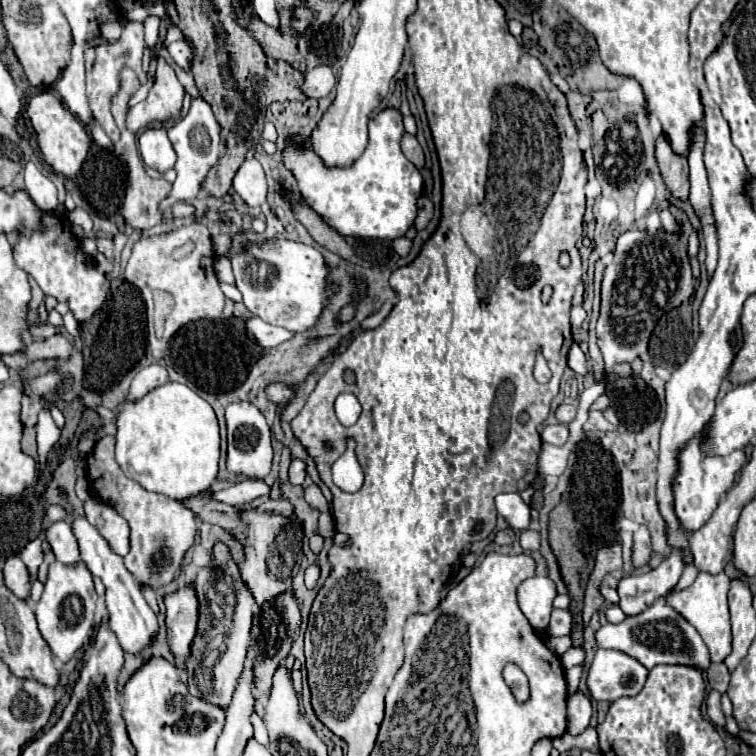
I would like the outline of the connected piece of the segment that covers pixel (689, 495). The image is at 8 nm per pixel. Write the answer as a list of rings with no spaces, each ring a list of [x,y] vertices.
[[[700,432],[678,452],[678,472],[676,472],[676,480],[672,480],[672,494],[674,494],[672,508],[676,512],[676,518],[680,520],[680,528],[684,528],[686,534],[702,528],[710,520],[722,494],[726,494],[732,488],[736,474],[748,462],[744,450],[732,452],[728,456],[704,454],[700,450],[702,440],[704,440],[704,434]]]

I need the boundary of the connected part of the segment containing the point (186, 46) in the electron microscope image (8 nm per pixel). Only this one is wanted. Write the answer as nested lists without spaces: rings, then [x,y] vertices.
[[[182,40],[182,42],[172,42],[166,46],[166,50],[170,52],[170,56],[178,62],[178,65],[191,72],[192,61],[192,44],[188,40]]]

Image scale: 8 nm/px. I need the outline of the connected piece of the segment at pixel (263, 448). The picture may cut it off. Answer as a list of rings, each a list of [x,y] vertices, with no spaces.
[[[234,402],[226,408],[226,424],[228,424],[228,458],[226,458],[228,470],[250,478],[264,478],[270,472],[272,464],[270,426],[264,414],[250,402]]]

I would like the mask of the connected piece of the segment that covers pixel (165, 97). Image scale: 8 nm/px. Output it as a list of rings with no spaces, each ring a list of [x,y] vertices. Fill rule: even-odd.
[[[158,62],[156,82],[148,98],[128,110],[126,126],[130,132],[138,134],[146,126],[160,122],[168,116],[176,116],[182,108],[184,86],[178,82],[174,70],[166,62]]]

